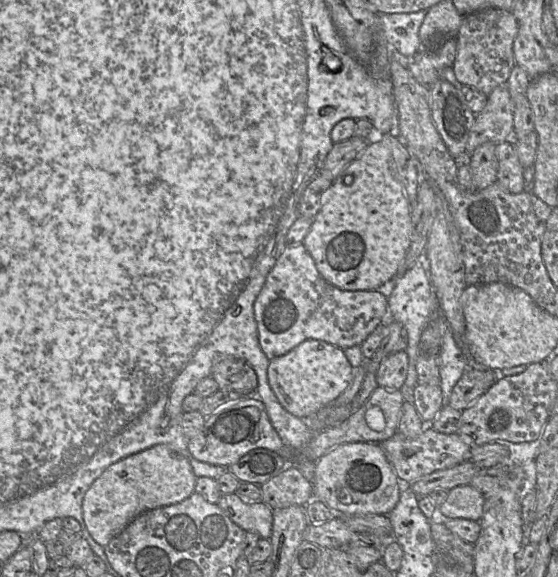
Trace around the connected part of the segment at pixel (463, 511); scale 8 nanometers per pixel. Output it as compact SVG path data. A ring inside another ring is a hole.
M459 485L448 491L447 498L438 507L438 514L447 518L465 518L479 521L483 514L485 497L477 489Z

